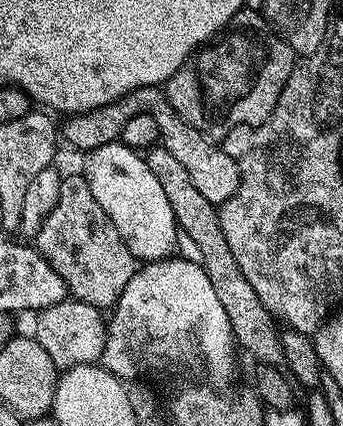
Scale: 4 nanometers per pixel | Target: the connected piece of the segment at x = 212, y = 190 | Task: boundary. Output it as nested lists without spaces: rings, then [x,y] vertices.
[[[138,87],[129,93],[125,93],[120,99],[109,101],[109,105],[101,105],[97,109],[89,109],[79,115],[70,116],[70,118],[66,120],[67,124],[65,124],[64,127],[62,124],[61,135],[62,138],[64,135],[80,153],[86,153],[106,143],[116,142],[123,134],[125,121],[129,121],[129,117],[133,117],[134,115],[151,115],[153,121],[157,121],[161,145],[165,150],[168,150],[169,153],[177,157],[179,164],[182,164],[182,168],[189,173],[194,188],[196,188],[207,201],[214,205],[222,205],[229,197],[233,197],[233,193],[237,193],[237,189],[239,188],[238,162],[233,157],[229,157],[229,153],[225,153],[222,146],[215,144],[214,147],[214,145],[211,144],[214,142],[212,142],[208,136],[201,134],[196,127],[186,123],[169,105],[166,94],[164,94],[159,87]]]

